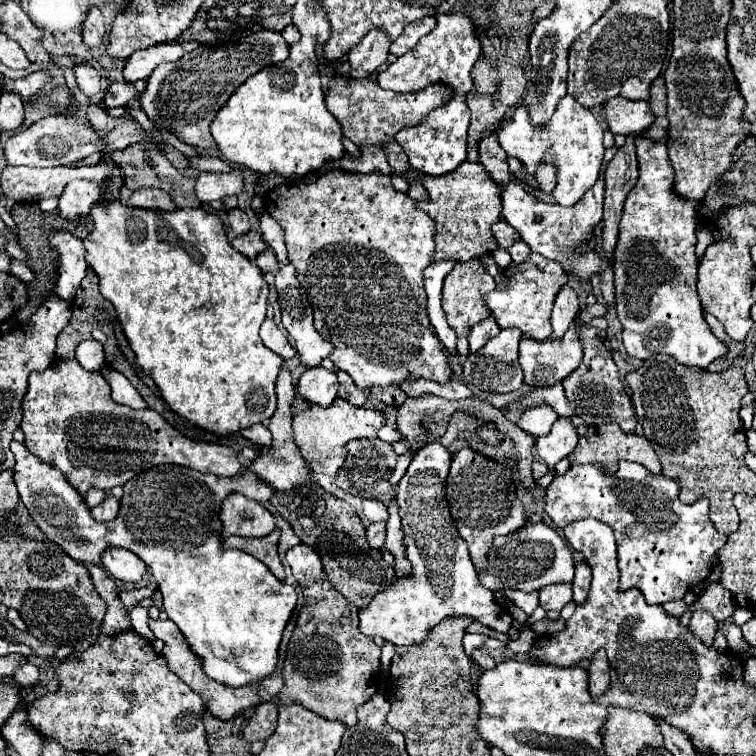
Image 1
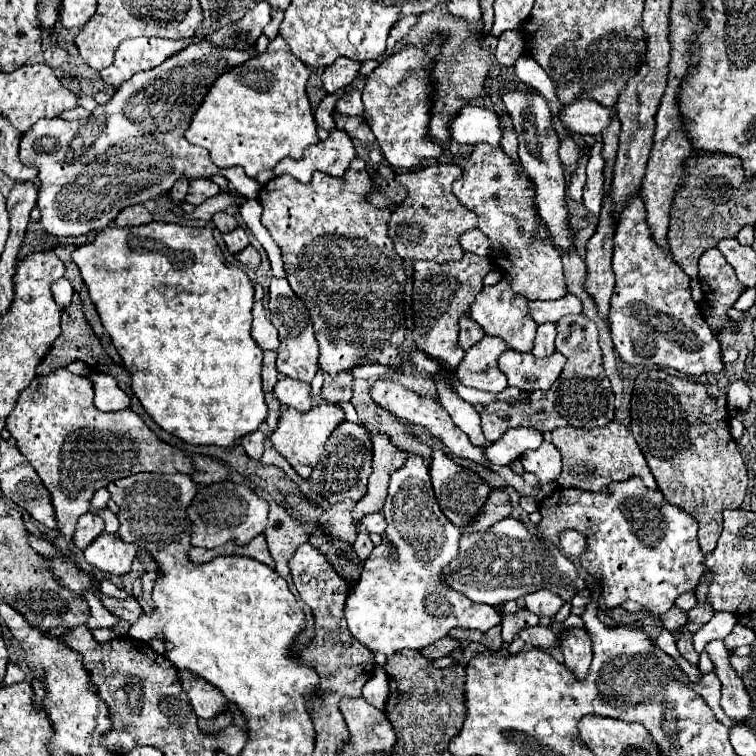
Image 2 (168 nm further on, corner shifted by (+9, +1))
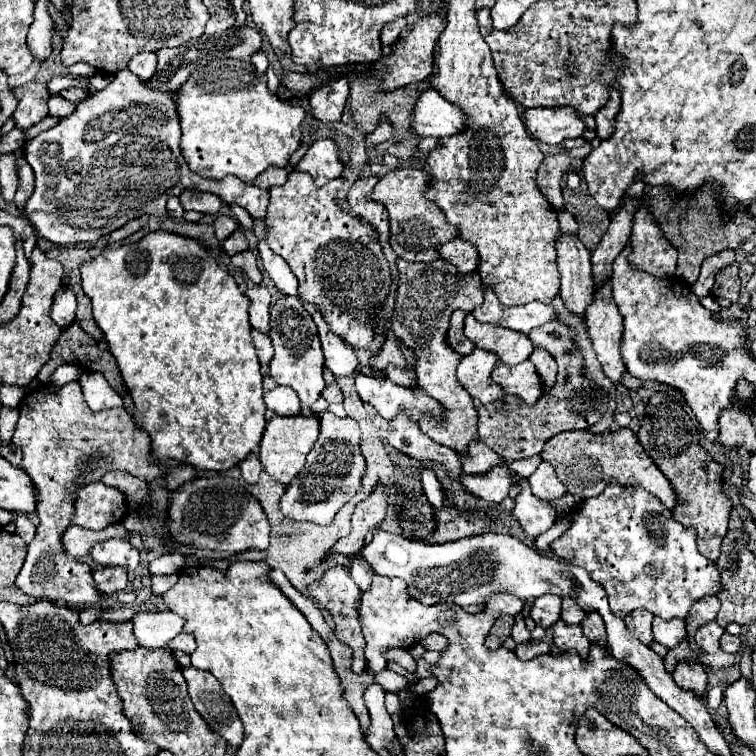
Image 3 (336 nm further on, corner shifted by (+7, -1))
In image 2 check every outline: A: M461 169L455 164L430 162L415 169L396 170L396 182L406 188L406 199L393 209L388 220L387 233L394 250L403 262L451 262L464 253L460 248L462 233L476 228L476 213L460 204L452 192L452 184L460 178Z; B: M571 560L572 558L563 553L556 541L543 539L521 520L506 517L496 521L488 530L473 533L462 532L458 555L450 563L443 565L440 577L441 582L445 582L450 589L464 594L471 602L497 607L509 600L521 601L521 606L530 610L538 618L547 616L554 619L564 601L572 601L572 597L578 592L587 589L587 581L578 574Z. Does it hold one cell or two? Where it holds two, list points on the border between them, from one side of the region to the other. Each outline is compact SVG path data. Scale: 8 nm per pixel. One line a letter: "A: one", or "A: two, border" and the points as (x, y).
A: one
B: two, border (521, 600), (527, 593), (544, 588), (549, 589), (564, 600)

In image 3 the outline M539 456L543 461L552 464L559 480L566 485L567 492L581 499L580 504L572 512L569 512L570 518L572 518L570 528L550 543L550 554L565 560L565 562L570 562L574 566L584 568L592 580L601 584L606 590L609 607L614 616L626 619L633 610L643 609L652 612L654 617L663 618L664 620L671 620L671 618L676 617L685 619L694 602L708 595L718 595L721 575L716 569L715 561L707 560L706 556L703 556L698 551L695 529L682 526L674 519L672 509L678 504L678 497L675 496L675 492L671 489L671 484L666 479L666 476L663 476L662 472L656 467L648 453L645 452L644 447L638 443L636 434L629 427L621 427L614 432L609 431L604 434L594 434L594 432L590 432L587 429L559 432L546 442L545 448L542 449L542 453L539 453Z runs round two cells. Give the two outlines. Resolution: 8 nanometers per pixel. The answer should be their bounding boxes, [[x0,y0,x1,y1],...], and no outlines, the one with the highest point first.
[[539,427,678,510],[550,481,721,620]]

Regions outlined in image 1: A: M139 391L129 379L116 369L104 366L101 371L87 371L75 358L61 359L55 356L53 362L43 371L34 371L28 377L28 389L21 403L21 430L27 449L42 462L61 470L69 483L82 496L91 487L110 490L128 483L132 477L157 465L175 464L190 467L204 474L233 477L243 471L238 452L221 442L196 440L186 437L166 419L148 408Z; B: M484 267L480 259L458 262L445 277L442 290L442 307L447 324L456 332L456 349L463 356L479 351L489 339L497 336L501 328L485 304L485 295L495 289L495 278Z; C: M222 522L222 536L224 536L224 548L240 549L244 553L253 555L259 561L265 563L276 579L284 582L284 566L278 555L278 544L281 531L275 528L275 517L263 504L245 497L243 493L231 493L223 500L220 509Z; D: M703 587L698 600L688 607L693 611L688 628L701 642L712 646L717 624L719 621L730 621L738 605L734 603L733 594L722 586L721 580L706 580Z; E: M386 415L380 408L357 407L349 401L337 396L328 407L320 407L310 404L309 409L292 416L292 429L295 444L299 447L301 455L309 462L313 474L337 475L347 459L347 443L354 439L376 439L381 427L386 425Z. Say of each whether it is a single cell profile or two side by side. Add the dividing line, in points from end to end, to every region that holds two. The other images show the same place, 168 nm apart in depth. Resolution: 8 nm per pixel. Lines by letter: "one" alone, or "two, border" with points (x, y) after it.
A: two, border (100, 371), (110, 387), (110, 396), (114, 400), (137, 409), (147, 408)
B: two, border (492, 316), (480, 320), (469, 330), (467, 344), (470, 351)
C: two, border (275, 528), (265, 536), (260, 537), (230, 535), (224, 538)
D: two, border (693, 612), (696, 609), (704, 609), (718, 621)
E: one

